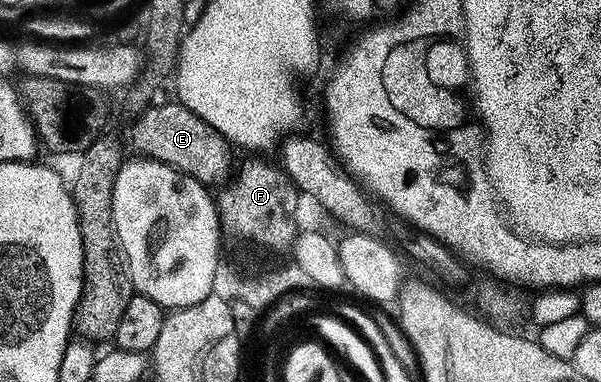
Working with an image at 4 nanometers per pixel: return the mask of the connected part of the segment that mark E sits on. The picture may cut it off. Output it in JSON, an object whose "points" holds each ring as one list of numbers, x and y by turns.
{"points":[[169,102,159,108,150,107,131,124,134,125,130,128,129,147,134,147,142,156,151,156,151,161,185,172,191,180,198,180,203,186,225,174,227,140,183,104]]}

